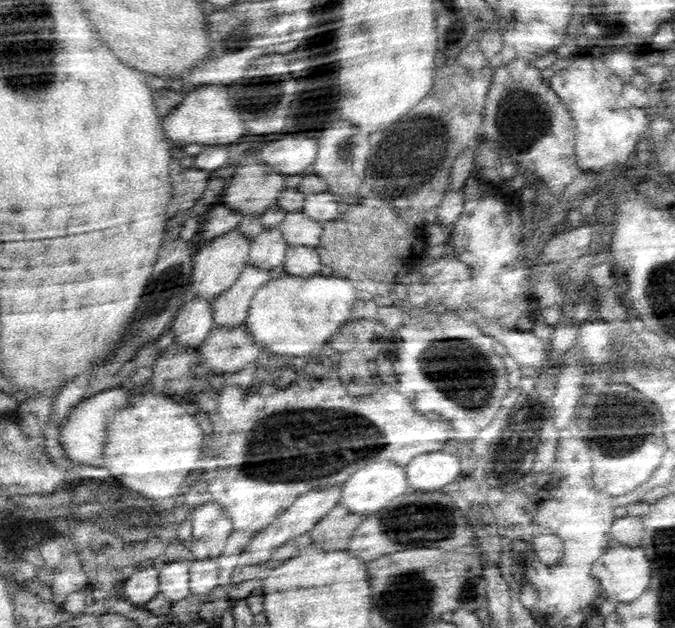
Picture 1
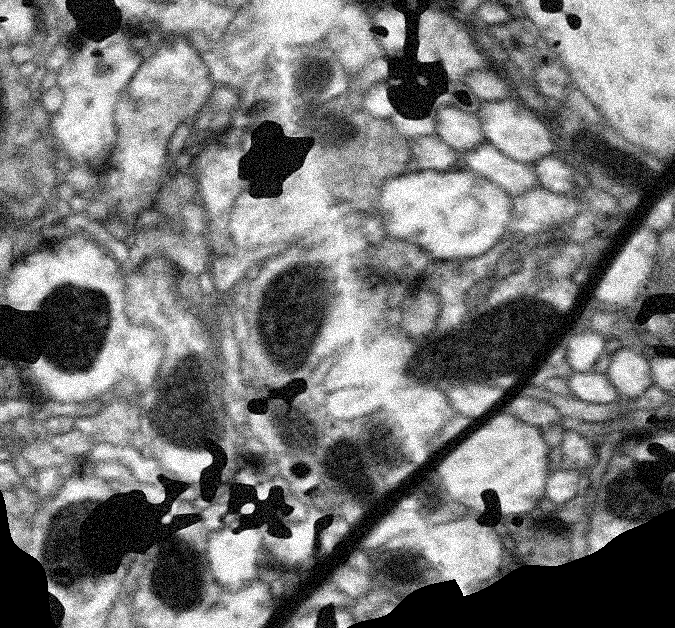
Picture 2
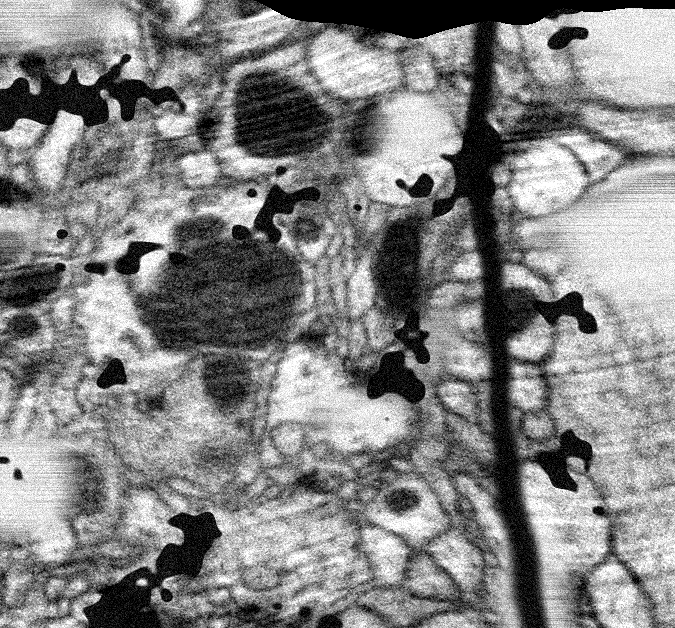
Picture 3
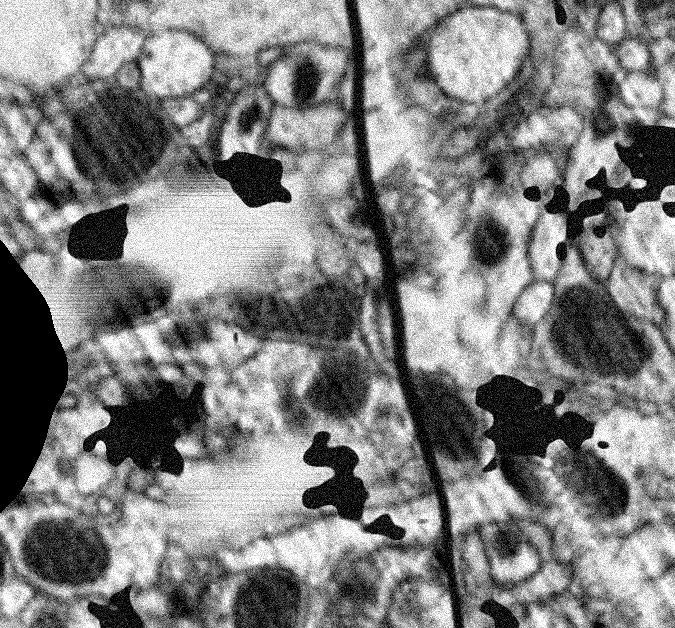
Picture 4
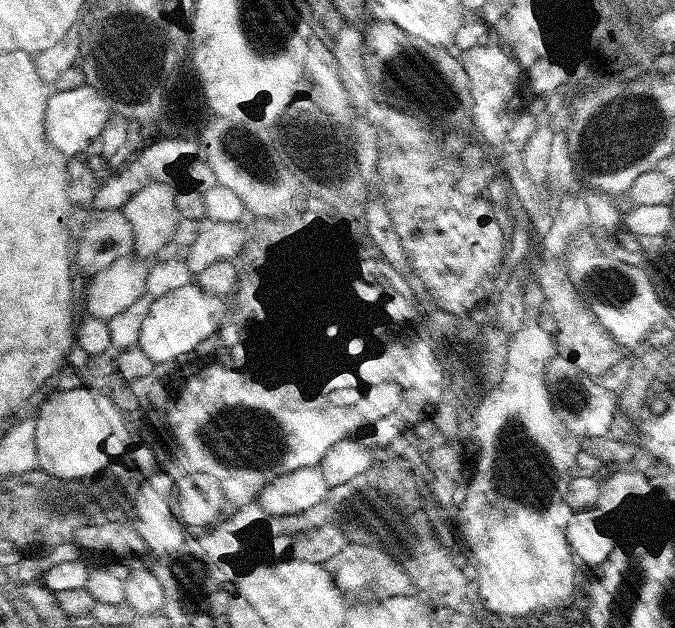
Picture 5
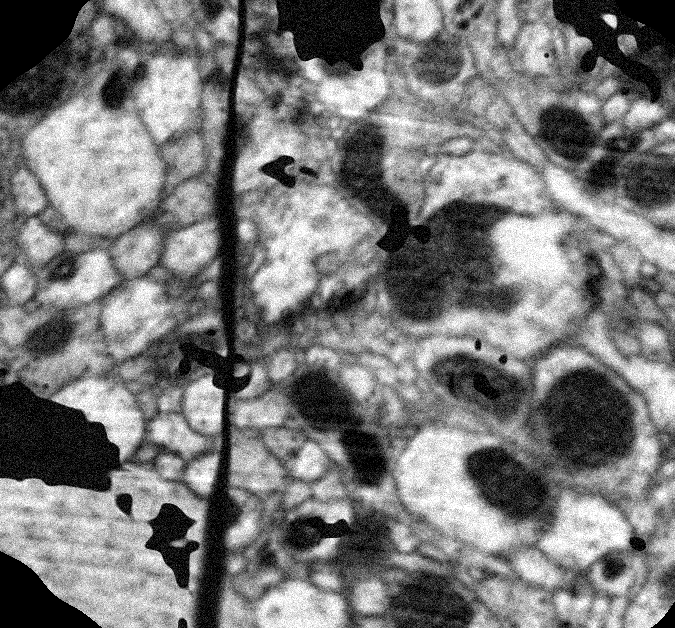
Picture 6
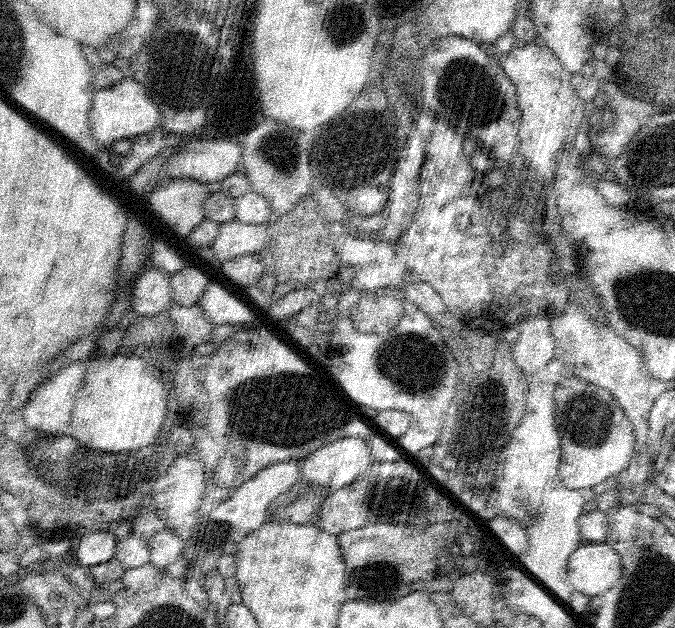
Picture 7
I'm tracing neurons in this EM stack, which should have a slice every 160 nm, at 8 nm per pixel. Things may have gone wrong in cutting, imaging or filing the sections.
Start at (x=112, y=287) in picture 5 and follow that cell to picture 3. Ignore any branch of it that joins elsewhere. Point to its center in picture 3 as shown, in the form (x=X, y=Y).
(x=521, y=386)

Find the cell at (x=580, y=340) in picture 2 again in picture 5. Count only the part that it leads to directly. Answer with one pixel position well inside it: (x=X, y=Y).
(x=154, y=521)

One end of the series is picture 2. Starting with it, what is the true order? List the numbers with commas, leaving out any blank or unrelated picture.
2, 1, 7, 5, 4, 6, 3

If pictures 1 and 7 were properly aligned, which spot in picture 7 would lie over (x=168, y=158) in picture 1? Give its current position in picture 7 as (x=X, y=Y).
(x=99, y=151)

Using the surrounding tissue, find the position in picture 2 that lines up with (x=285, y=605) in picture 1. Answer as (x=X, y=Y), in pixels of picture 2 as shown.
(x=530, y=454)

